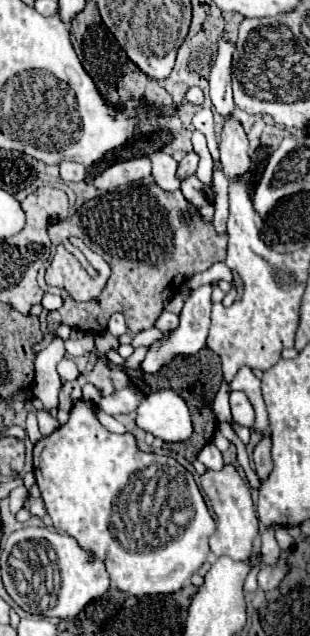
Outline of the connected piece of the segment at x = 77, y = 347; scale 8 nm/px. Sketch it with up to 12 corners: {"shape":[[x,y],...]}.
{"shape":[[94,336],[66,340],[68,354],[86,354],[94,348]]}

